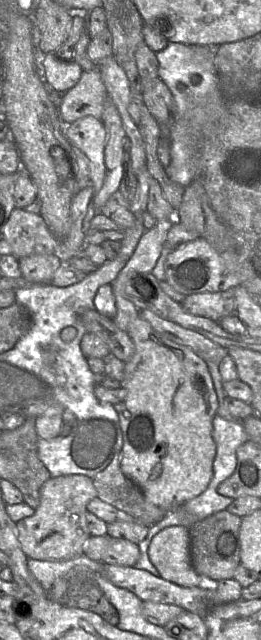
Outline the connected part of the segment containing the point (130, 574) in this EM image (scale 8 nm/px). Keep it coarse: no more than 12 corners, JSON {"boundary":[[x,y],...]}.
{"boundary":[[103,563],[105,577],[143,602],[204,617],[227,603],[216,589],[184,587],[134,567]]}

